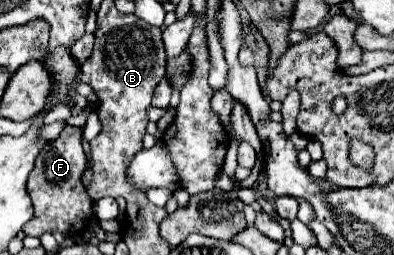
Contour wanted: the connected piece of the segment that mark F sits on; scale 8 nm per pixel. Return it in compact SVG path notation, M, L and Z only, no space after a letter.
M65 127L61 135L47 143L37 161L33 171L27 179L27 193L33 201L35 215L33 219L23 227L25 235L41 237L43 233L71 233L79 235L87 229L89 219L93 215L93 201L89 199L89 193L85 191L81 183L81 175L85 171L85 153L81 147L81 133L79 127Z

